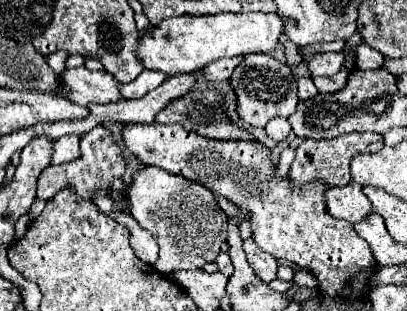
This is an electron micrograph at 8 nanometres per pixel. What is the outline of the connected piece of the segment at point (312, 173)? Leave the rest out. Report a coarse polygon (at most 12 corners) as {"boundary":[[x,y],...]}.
{"boundary":[[377,133],[305,139],[289,169],[293,187],[351,183],[349,161],[383,147]]}

